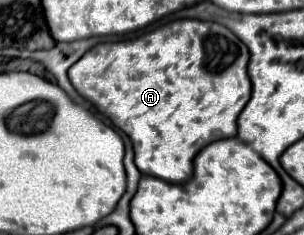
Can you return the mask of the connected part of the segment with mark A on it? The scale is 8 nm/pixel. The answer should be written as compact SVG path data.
M180 19L138 39L98 43L78 63L74 63L74 67L70 67L70 81L84 99L94 103L100 113L128 133L134 145L136 167L144 175L168 183L182 183L192 177L194 157L206 145L218 139L236 137L236 119L252 93L248 59L248 47L230 29L212 21Z

